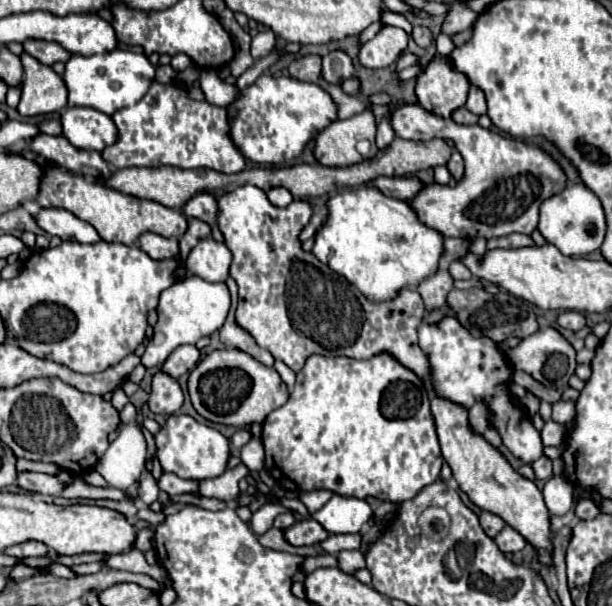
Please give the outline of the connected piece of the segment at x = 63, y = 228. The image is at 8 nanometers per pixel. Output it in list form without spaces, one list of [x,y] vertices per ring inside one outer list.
[[[40,208],[36,220],[48,234],[62,240],[74,240],[82,244],[94,244],[100,240],[98,232],[88,222],[82,222],[74,214],[60,208]]]

